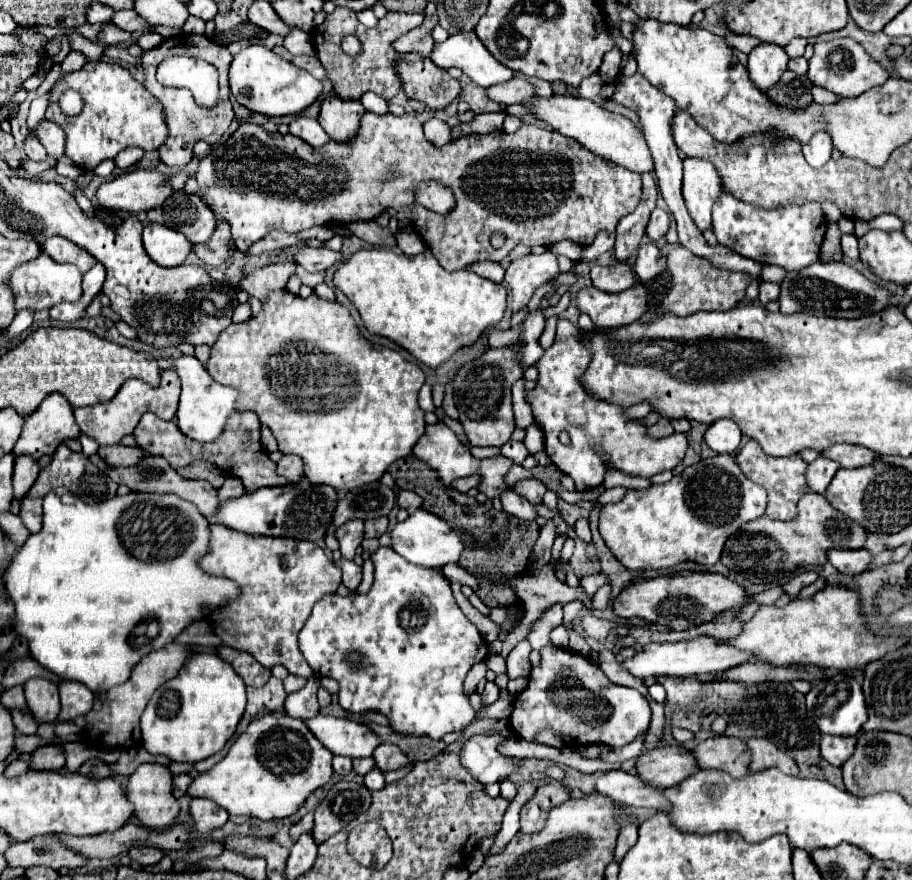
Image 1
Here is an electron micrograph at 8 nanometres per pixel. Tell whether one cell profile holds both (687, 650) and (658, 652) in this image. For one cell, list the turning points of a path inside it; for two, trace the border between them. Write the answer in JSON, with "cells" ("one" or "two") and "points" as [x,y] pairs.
{"cells":"one","points":[[676,656]]}

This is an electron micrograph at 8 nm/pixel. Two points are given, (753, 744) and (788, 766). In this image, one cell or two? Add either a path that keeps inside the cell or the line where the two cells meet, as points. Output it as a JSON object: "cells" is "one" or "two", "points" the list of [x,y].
{"cells":"one","points":[[772,749]]}

